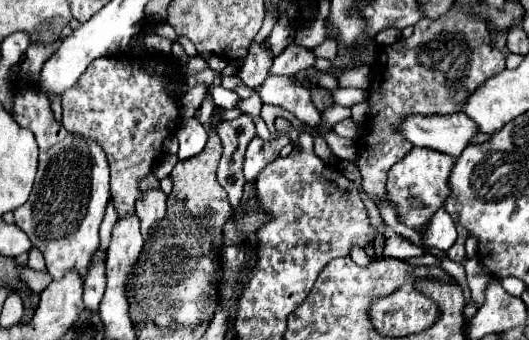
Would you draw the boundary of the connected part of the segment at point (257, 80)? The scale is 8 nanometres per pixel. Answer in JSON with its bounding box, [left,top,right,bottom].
[239,40,273,88]

